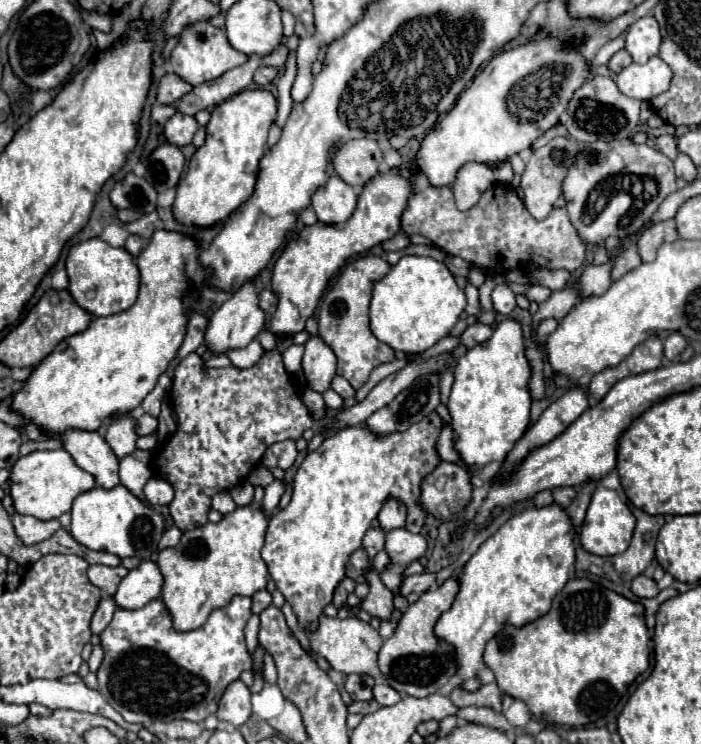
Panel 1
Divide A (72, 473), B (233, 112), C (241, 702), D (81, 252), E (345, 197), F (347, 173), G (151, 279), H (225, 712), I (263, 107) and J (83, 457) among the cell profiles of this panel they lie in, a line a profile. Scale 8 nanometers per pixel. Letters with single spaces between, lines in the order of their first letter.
A
B I
C H
D
E
F
G
J

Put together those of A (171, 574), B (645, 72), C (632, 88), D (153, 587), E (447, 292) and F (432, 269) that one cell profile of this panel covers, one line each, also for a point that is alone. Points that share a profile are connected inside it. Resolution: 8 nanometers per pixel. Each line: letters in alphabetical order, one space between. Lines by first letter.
A
B C
D
E F

